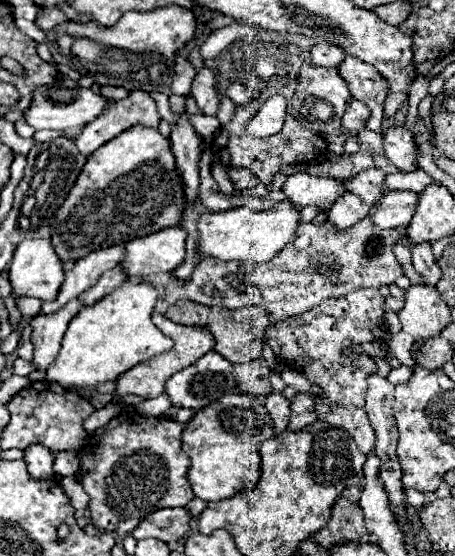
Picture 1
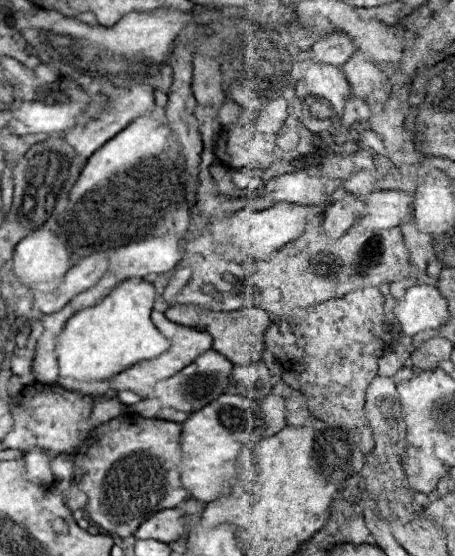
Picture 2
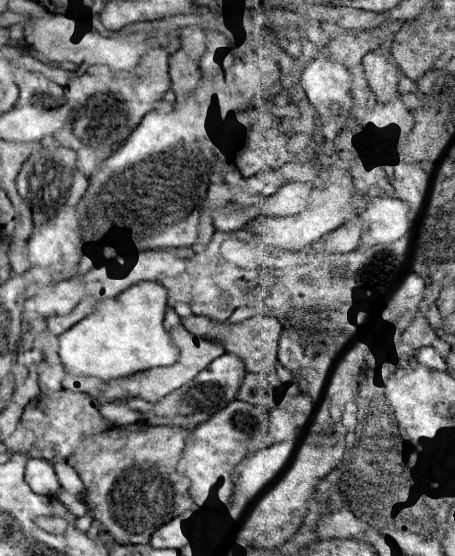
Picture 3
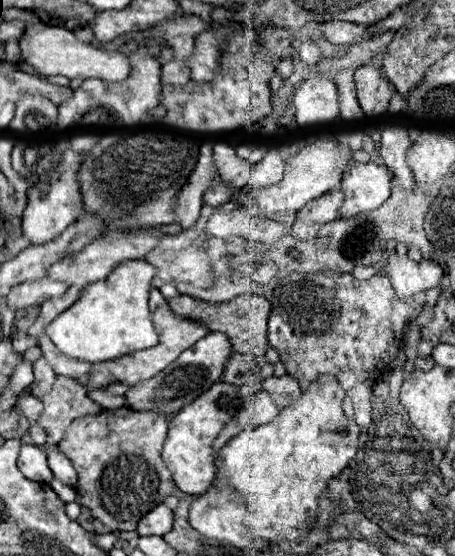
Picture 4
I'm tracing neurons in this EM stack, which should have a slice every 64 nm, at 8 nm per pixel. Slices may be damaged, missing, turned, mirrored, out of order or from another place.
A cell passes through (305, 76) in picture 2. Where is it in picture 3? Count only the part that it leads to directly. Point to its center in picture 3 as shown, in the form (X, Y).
(328, 86)

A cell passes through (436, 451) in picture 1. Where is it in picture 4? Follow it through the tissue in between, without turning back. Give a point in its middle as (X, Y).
(428, 398)

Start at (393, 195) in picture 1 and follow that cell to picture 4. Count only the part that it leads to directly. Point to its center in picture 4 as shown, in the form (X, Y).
(366, 185)

